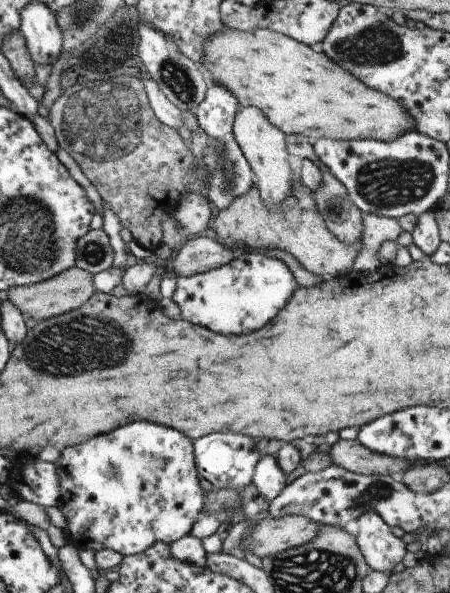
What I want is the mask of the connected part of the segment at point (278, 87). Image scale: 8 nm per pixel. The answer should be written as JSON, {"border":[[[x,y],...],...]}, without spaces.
{"border":[[[228,27],[222,33],[216,33],[210,41],[206,41],[203,65],[212,74],[215,83],[224,85],[238,97],[241,107],[258,107],[284,135],[303,135],[310,141],[320,137],[392,141],[398,135],[414,130],[412,117],[404,111],[404,107],[400,107],[400,103],[376,89],[366,87],[360,79],[338,67],[324,53],[315,53],[307,44],[268,29],[240,31]]]}

